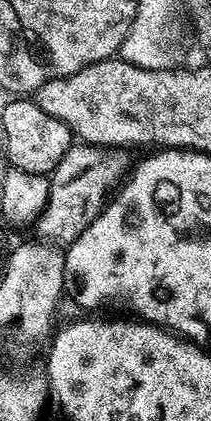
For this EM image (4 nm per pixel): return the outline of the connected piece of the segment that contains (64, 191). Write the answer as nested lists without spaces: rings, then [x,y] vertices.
[[[92,143],[70,147],[63,161],[59,161],[53,170],[49,181],[49,200],[45,212],[35,224],[36,230],[41,230],[45,234],[42,236],[54,244],[74,243],[79,233],[83,233],[83,229],[87,229],[87,225],[91,225],[91,221],[95,221],[95,217],[101,214],[114,188],[126,178],[131,167],[129,155],[130,152],[125,149],[94,147]]]

